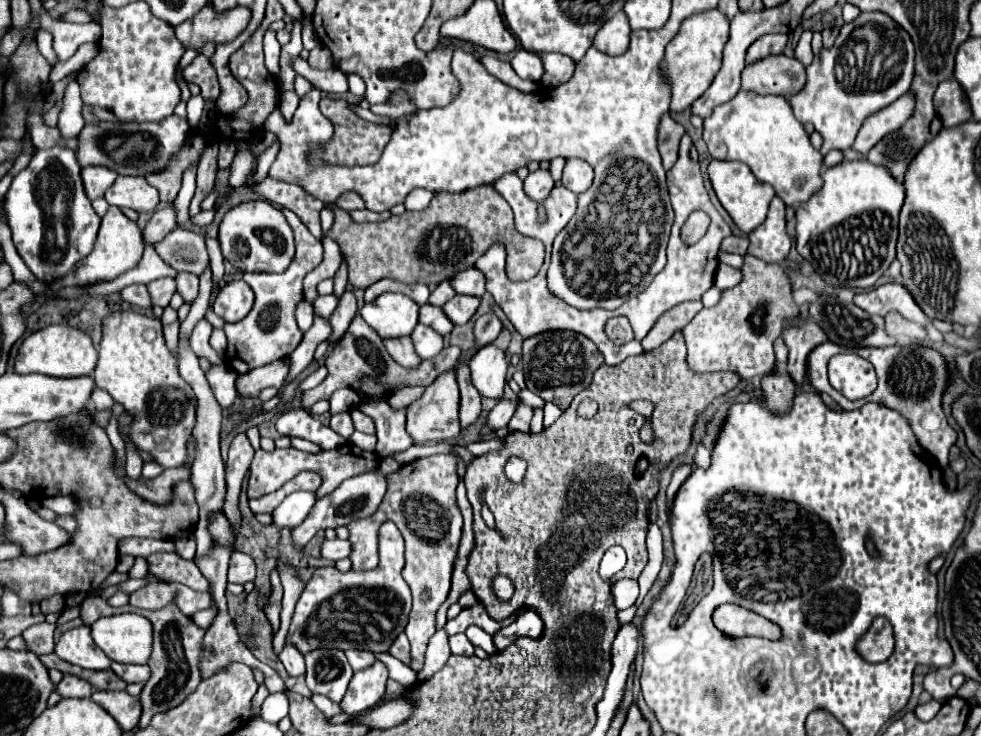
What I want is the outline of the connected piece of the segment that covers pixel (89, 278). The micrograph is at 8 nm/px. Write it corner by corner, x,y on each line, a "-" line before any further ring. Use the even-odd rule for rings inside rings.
108,207
106,215
102,217
102,225
100,225
100,233
98,233
94,251
88,257
84,257
74,267
74,271
70,271
64,279
54,281
52,289
60,289
66,285
88,285
88,283
116,279
118,275
134,269
140,263
142,249
144,249
144,241
142,241
142,231
138,229
138,225
134,221
130,221
126,215
122,215
122,211
118,207

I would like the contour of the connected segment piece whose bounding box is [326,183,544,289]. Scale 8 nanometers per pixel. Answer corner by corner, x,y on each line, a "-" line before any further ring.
492,183
476,187
476,191
462,191
460,195
436,191
426,209
404,211
400,217
390,217
382,223
354,223
350,213
336,203
330,209
334,213
334,225
326,235
338,241
348,259
348,281
358,289
366,289
384,277
400,283
426,283
428,287
436,287
452,279
458,271
470,269
496,241
506,245
506,271
514,281
532,279
544,263
544,245
538,239
514,231
512,209

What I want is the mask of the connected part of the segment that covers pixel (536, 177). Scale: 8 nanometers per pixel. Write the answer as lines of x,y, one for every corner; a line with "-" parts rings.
536,169
532,173
528,173
526,181
524,181
524,189
526,189
526,195
530,199
536,199
536,201
542,201
554,187
554,179
550,175
548,169

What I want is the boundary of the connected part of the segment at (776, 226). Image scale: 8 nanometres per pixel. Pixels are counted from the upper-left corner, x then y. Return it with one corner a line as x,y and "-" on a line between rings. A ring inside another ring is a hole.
774,197
766,221
750,235
748,253
768,263
782,263
788,257
792,239
786,231
786,205
780,197

